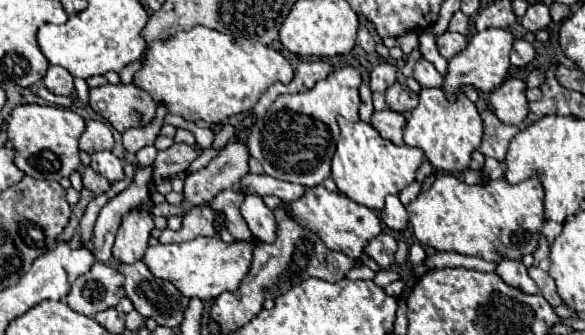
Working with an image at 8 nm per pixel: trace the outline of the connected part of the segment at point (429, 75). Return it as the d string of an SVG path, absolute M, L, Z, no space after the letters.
M419 59L413 67L413 79L421 85L421 87L441 87L443 77L439 75L439 71L427 61L427 59Z

